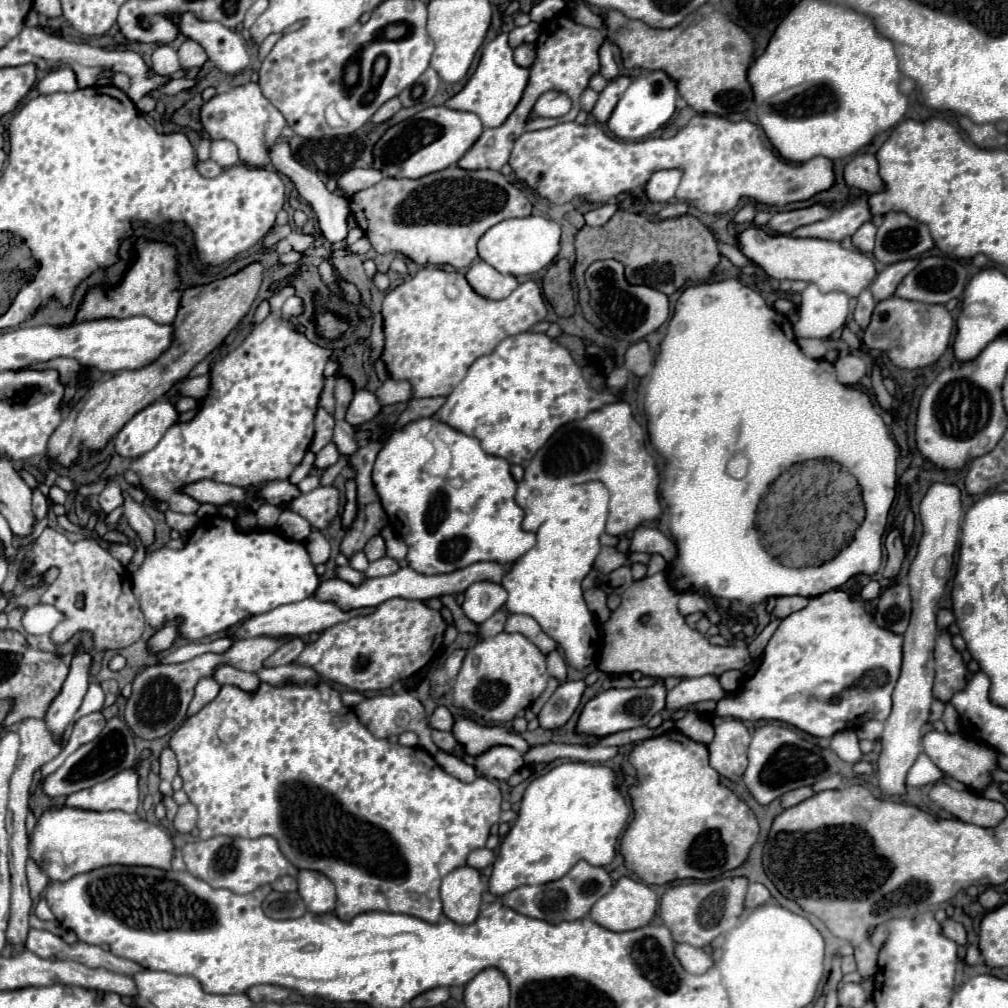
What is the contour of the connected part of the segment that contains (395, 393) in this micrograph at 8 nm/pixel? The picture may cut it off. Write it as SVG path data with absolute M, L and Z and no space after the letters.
M387 380L375 392L379 404L397 404L411 398L411 384L407 380Z

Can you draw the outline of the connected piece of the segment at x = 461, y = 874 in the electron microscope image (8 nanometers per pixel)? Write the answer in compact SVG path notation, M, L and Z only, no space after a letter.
M461 866L449 872L441 882L443 914L457 924L471 924L479 916L483 884L481 876L471 866Z

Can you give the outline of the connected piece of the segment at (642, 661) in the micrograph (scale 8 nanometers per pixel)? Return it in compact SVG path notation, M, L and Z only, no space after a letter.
M665 572L645 576L633 582L621 596L619 608L611 614L603 628L603 650L597 668L607 674L643 672L645 676L705 676L723 674L725 670L741 670L751 662L747 646L713 646L701 632L685 622L677 610L679 594L669 584Z

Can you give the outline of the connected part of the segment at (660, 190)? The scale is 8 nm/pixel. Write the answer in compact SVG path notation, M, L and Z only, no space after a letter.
M669 168L669 170L657 170L651 174L647 188L645 188L645 196L651 202L669 202L675 198L677 186L681 182L681 170L679 168Z

